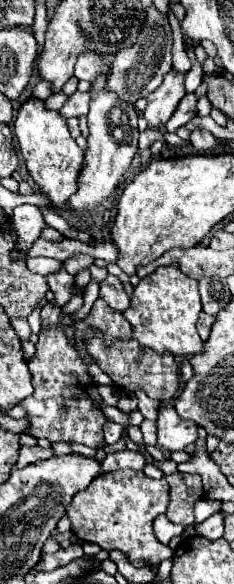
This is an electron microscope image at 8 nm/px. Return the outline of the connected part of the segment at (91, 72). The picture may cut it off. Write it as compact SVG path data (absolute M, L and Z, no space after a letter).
M81 54L75 64L75 76L91 84L99 76L109 76L109 74L111 74L111 60L97 56L97 54Z

